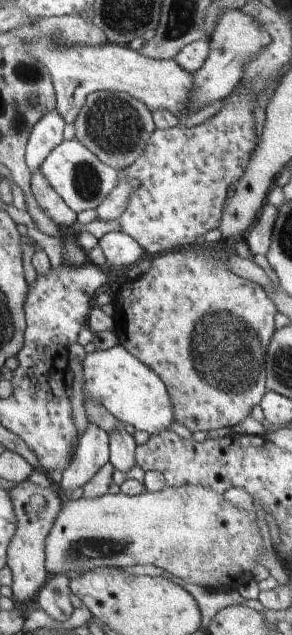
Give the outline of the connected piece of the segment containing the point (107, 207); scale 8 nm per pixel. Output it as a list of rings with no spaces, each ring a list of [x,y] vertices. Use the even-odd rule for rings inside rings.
[[[127,169],[118,171],[117,183],[110,193],[96,209],[98,218],[96,220],[112,220],[120,218],[129,203],[131,192],[140,187],[138,178],[128,178],[125,173]]]

